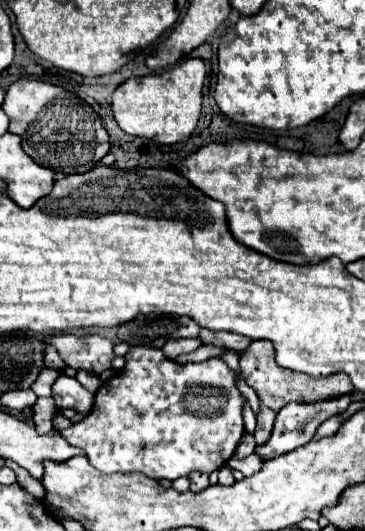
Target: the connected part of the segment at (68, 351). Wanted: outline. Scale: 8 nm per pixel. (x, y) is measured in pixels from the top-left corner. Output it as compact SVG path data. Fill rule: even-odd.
M70 332L54 334L42 340L44 344L50 344L58 350L60 358L66 366L74 370L88 370L92 374L102 374L110 368L110 362L114 358L114 344L108 338L102 338L98 334L78 336Z

